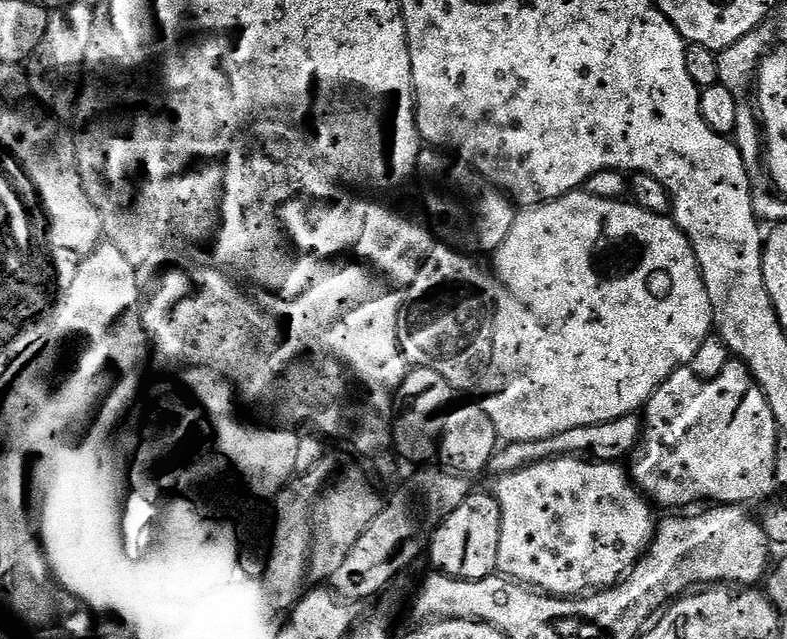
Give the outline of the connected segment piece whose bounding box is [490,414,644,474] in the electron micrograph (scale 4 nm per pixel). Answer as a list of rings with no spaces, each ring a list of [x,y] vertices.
[[[636,414],[623,416],[614,418],[614,422],[602,422],[594,426],[574,426],[574,430],[566,430],[566,434],[556,434],[545,440],[505,443],[492,457],[490,468],[496,474],[516,472],[520,468],[537,464],[543,460],[553,460],[559,456],[579,456],[601,462],[624,462],[639,448],[640,440],[643,437],[643,419]]]

